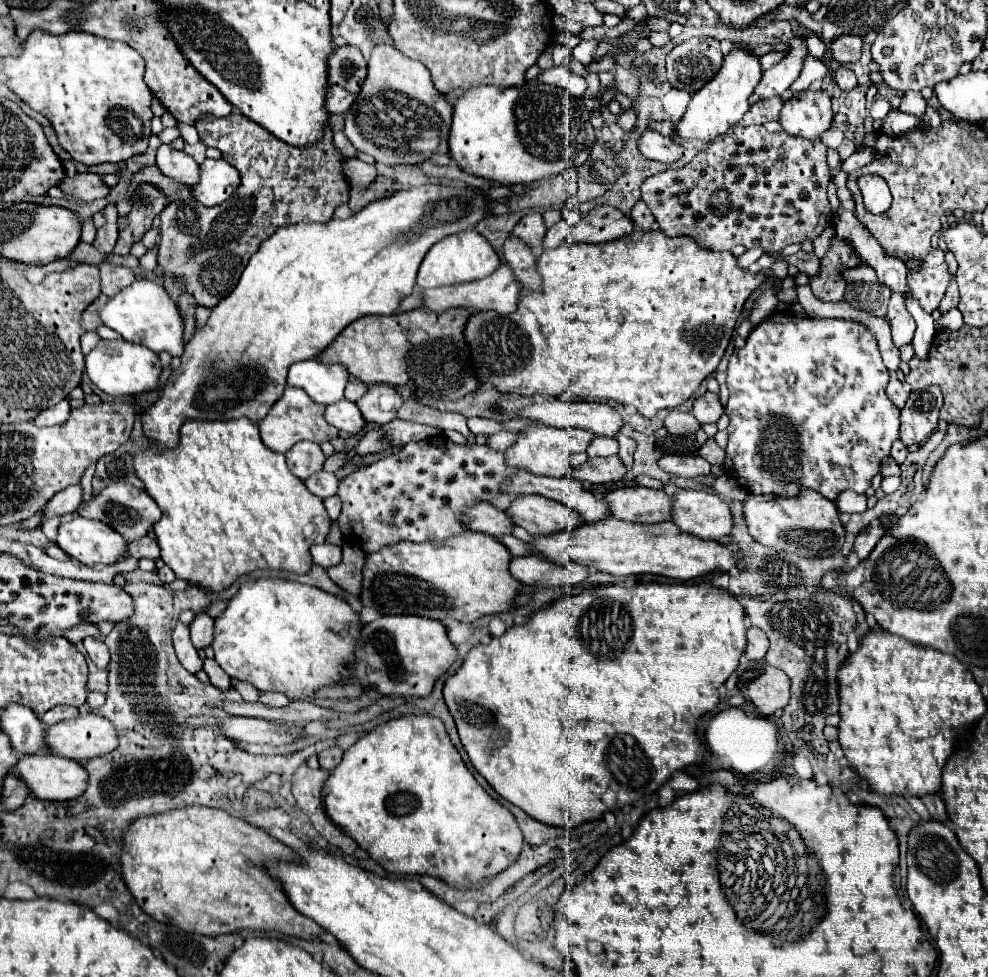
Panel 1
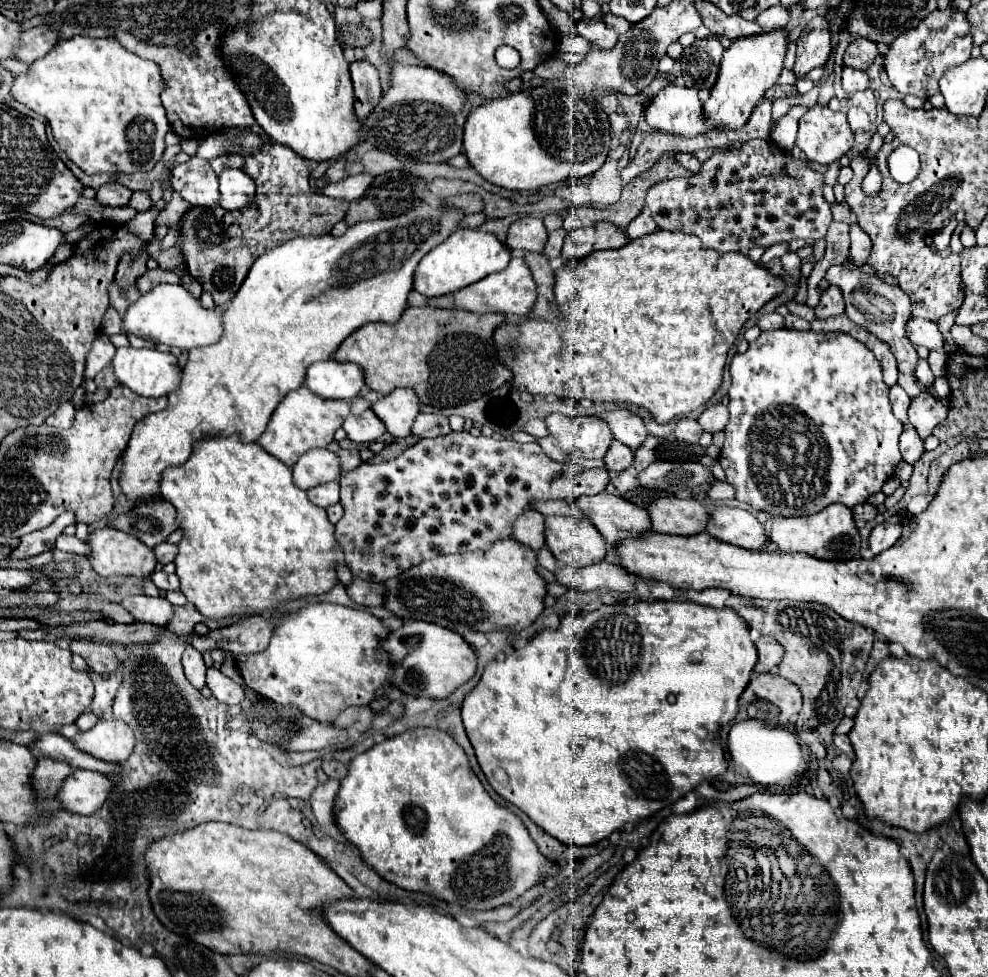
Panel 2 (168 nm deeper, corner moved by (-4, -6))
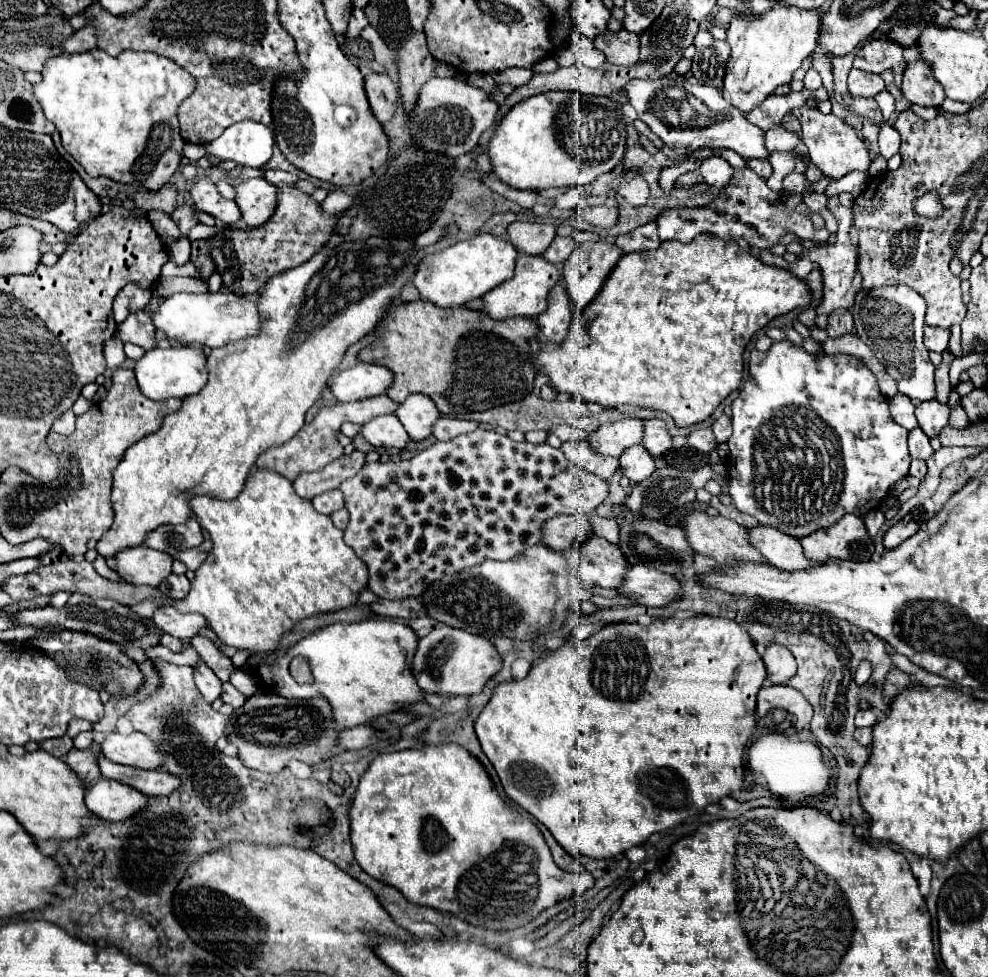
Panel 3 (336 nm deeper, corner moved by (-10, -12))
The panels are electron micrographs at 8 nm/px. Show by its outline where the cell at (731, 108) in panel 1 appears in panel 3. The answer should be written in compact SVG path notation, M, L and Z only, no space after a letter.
M775 4L773 10L763 16L737 14L727 28L731 58L725 70L723 98L745 114L757 108L779 86L793 80L793 72L809 54L815 52L819 30L821 18L815 10L799 10L793 6Z

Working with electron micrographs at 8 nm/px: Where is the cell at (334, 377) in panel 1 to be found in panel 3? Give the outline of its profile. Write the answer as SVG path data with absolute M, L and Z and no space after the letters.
M359 362L353 368L337 370L329 388L339 402L357 402L383 394L391 386L391 378L393 374L383 366Z

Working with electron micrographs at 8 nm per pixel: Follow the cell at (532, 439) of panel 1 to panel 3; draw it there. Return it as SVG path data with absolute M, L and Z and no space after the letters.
M619 420L611 424L601 424L595 432L587 436L587 444L601 456L619 458L625 448L639 444L643 436L641 420Z

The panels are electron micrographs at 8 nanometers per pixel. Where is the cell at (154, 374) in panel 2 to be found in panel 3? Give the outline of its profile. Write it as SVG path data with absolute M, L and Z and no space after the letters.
M177 346L177 348L153 348L145 352L135 362L135 378L139 384L139 390L143 396L151 400L167 400L167 398L187 398L191 394L197 394L203 384L207 382L207 368L205 368L205 356L201 348L195 346Z

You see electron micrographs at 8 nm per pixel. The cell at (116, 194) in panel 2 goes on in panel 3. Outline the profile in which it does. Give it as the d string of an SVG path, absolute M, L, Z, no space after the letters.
M163 186L163 192L137 192L133 202L139 210L163 210L171 214L177 204L177 190L175 186Z

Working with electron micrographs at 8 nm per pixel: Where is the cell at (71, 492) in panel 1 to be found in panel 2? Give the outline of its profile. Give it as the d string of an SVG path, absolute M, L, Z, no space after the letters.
M65 512L61 514L61 518L57 518L51 526L43 528L43 530L37 530L33 534L25 534L19 542L19 546L11 552L11 556L7 560L23 560L23 558L31 558L31 556L37 556L41 552L47 552L47 550L53 550L55 548L55 540L57 536L63 532L65 526L69 524L75 524L75 518L73 518L73 512Z

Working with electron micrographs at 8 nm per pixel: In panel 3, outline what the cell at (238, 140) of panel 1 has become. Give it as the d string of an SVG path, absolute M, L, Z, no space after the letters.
M283 186L277 192L277 208L267 224L261 224L257 228L227 226L207 240L209 254L223 278L223 286L229 292L243 296L255 294L269 276L287 268L295 268L323 250L335 230L337 218L339 214L323 212L321 204L313 200L313 196L301 192L295 186Z

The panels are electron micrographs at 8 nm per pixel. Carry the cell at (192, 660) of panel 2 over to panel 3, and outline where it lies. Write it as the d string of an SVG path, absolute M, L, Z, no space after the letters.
M199 658L197 666L193 668L193 678L195 678L195 684L199 688L199 692L203 694L205 702L213 702L219 698L221 694L221 680L213 674L213 670Z

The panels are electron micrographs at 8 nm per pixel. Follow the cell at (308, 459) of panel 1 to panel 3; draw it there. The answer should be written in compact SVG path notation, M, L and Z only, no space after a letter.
M353 452L351 456L341 456L337 460L333 460L331 464L327 464L325 468L317 470L317 472L309 472L309 474L301 474L293 486L295 486L295 492L301 496L301 498L307 498L307 500L313 500L315 496L327 492L327 490L333 490L333 488L339 488L339 484L351 476L355 476L361 466L365 462L365 454L363 452Z

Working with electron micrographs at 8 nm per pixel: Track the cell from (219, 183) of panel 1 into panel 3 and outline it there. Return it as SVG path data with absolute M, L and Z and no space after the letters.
M265 178L241 180L235 186L235 202L241 210L241 220L249 226L265 224L277 206L277 186L269 184Z

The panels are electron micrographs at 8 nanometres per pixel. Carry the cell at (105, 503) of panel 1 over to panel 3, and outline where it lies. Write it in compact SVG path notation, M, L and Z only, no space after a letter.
M189 518L183 524L163 524L157 530L149 532L145 538L145 546L151 546L155 550L167 552L173 556L173 552L181 552L193 546L199 546L203 542L201 526L195 518Z

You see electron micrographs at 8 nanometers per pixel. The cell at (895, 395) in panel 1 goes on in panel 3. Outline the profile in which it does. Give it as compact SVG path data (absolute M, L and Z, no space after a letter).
M895 394L891 400L889 400L889 410L891 410L891 416L895 422L899 422L903 428L907 430L913 430L917 426L917 418L913 414L915 406L911 404L911 400L903 394Z

